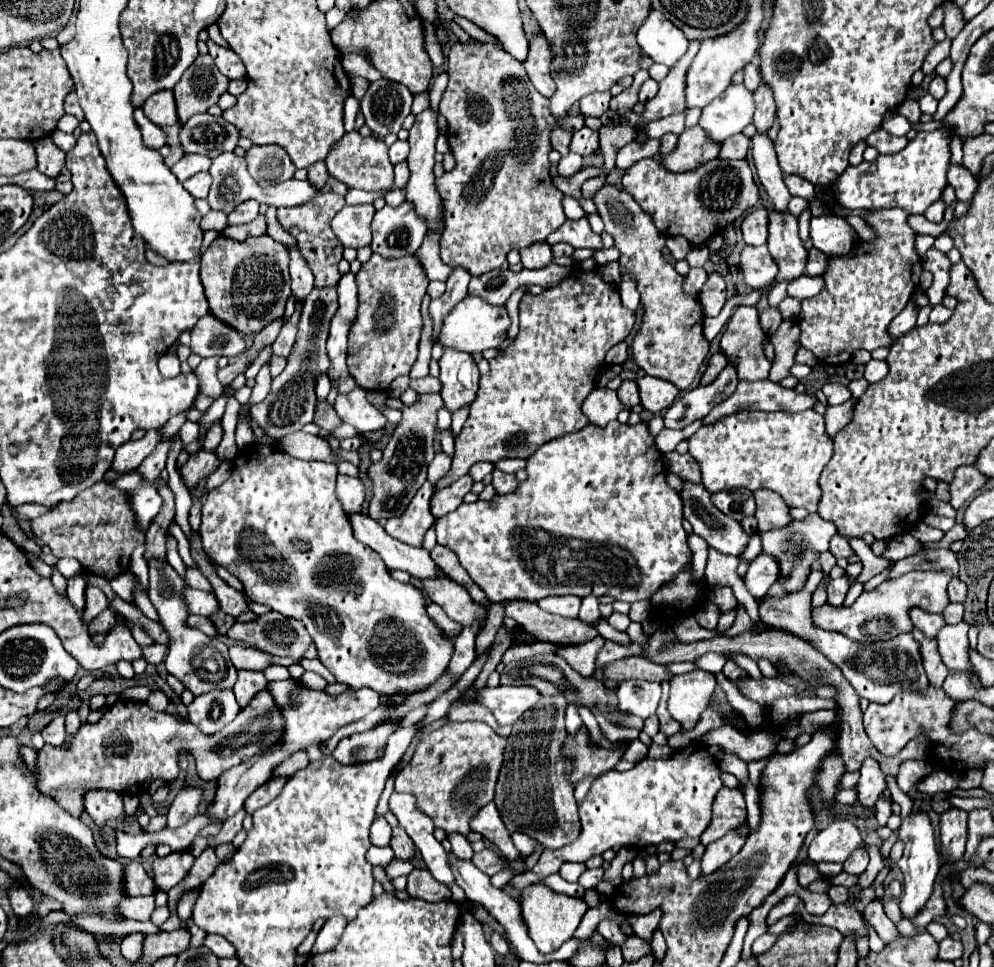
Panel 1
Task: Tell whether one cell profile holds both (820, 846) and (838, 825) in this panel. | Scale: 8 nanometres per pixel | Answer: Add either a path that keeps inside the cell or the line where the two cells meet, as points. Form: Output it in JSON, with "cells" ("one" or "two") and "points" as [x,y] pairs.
{"cells":"one","points":[[831,835]]}

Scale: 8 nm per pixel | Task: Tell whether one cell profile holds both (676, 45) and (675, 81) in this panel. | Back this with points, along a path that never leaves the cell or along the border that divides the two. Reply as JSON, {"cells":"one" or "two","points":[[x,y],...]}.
{"cells":"two","points":[[670,68],[673,68],[676,65],[676,62],[685,54],[685,51],[687,51],[688,47],[688,41]]}

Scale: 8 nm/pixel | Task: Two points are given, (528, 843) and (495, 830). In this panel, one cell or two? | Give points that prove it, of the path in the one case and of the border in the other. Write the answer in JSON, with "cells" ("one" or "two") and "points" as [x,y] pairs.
{"cells":"two","points":[[510,833],[512,844],[522,853],[522,856],[524,857]]}

